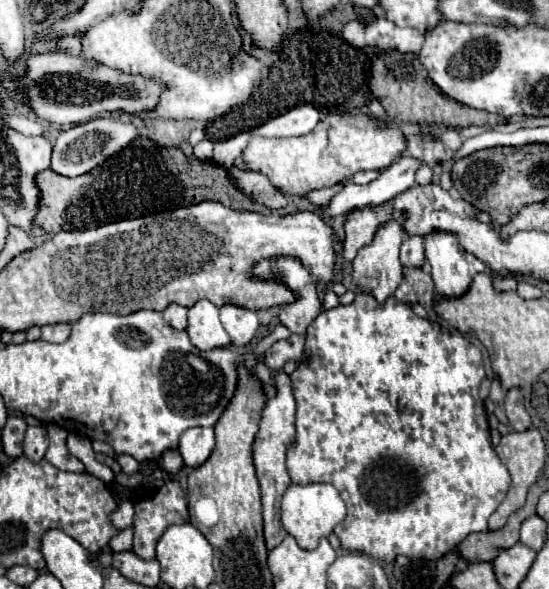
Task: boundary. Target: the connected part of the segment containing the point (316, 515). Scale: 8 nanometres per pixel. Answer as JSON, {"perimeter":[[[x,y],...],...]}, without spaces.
{"perimeter":[[[290,484],[282,498],[282,524],[288,534],[292,534],[300,548],[314,550],[322,536],[328,536],[336,524],[346,516],[346,504],[332,484]]]}

